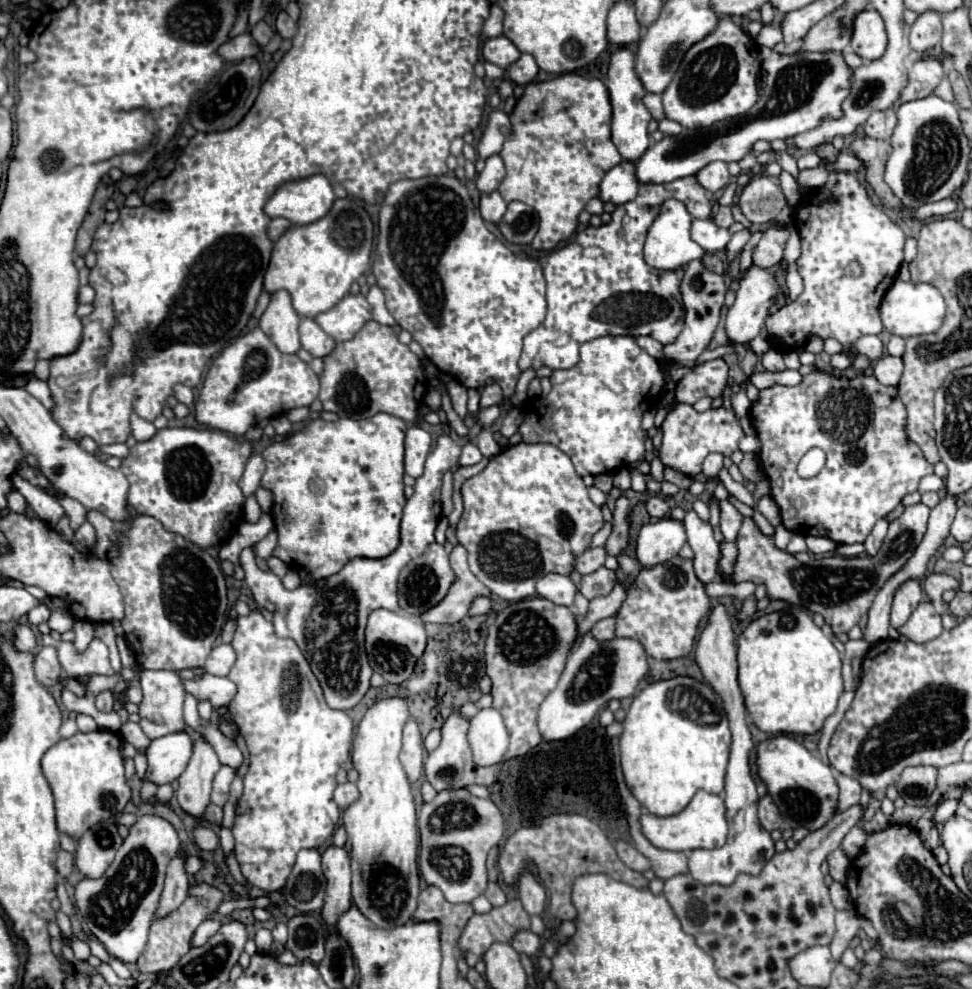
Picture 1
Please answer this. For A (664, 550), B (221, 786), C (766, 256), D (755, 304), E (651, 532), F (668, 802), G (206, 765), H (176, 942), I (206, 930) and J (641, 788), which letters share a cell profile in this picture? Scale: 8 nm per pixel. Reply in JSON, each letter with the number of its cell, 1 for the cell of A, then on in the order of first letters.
{"A":1,"B":2,"C":3,"D":4,"E":1,"F":5,"G":6,"H":7,"I":8,"J":5}

